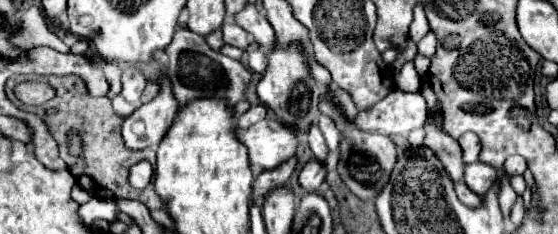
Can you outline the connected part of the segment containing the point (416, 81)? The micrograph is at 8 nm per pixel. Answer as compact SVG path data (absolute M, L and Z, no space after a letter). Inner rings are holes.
M406 63L400 73L394 77L394 83L396 83L396 89L402 89L402 91L408 91L408 93L416 93L420 91L420 75L416 73L414 65L412 63Z

